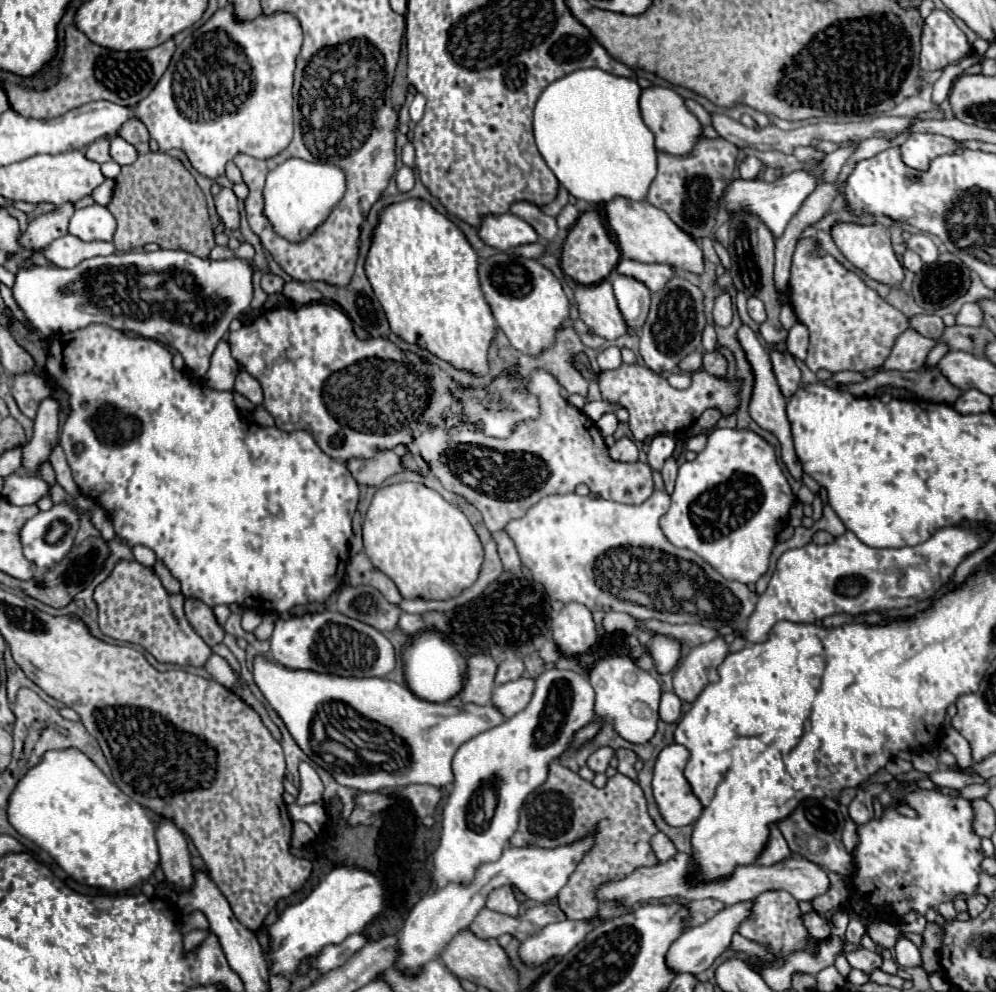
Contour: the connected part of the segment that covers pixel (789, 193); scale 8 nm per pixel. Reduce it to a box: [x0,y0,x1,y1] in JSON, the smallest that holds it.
[721,169,823,241]

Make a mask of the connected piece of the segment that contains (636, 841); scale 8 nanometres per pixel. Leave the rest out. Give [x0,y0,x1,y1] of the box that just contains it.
[511,761,657,919]

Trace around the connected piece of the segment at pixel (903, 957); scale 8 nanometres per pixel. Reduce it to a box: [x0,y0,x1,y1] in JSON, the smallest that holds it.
[894,937,921,967]

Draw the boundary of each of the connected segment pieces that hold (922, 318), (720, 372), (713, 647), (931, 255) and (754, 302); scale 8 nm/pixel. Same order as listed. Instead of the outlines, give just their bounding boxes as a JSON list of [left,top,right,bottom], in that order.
[[909,313,945,339],[703,351,727,377],[673,637,727,703],[903,233,939,263],[747,297,767,323]]

